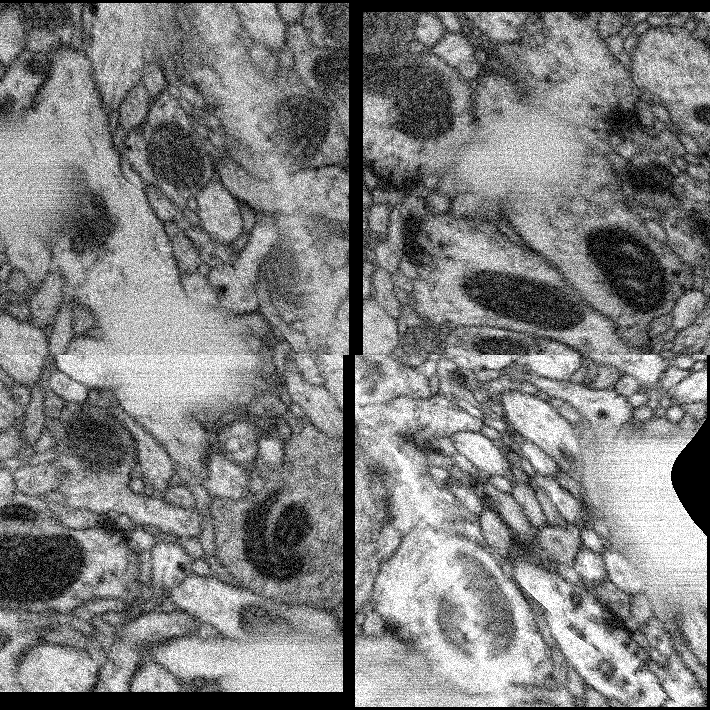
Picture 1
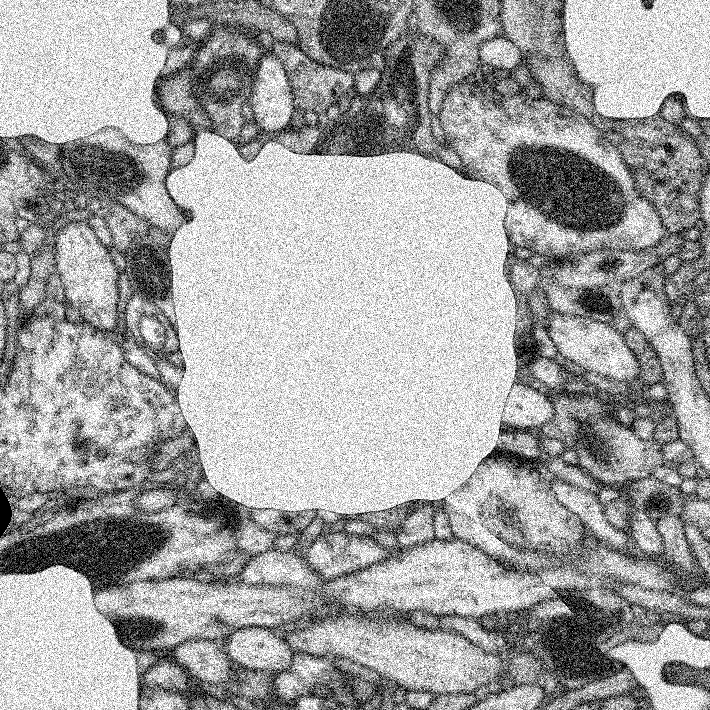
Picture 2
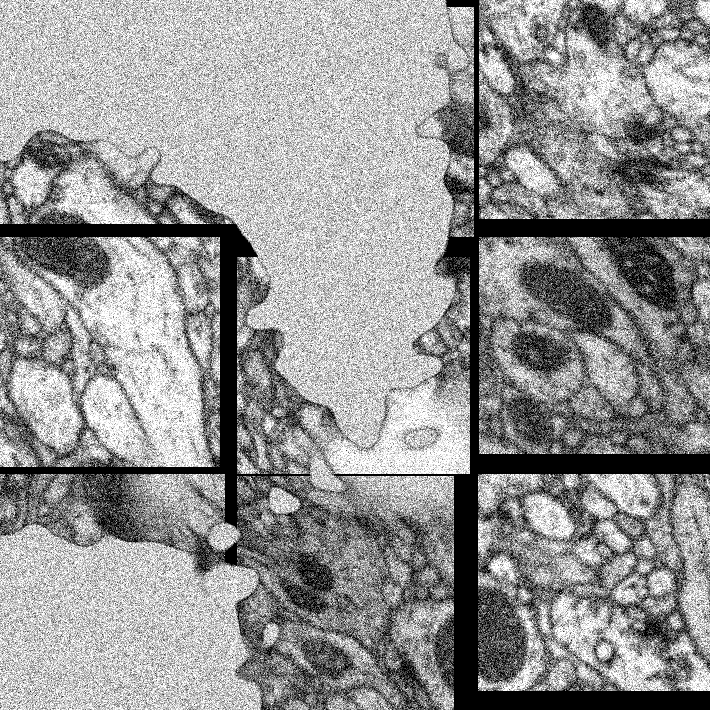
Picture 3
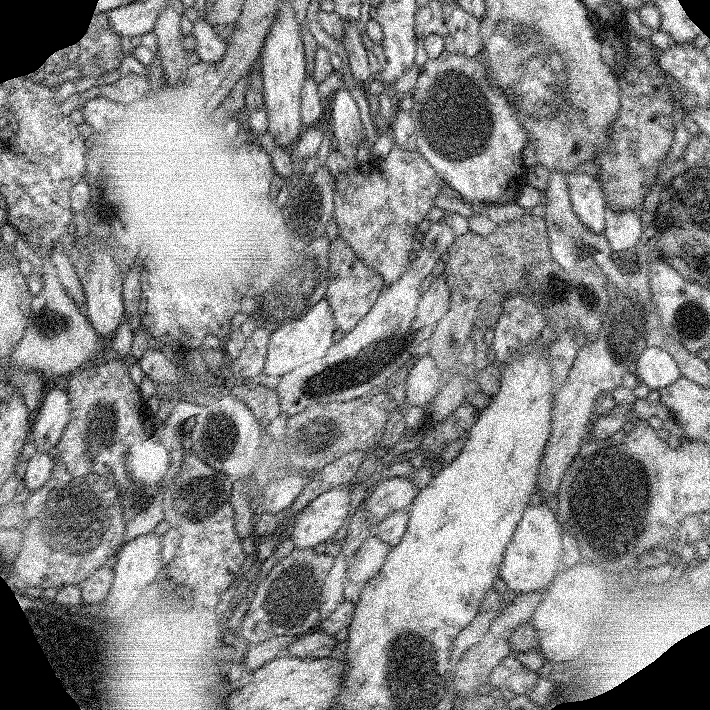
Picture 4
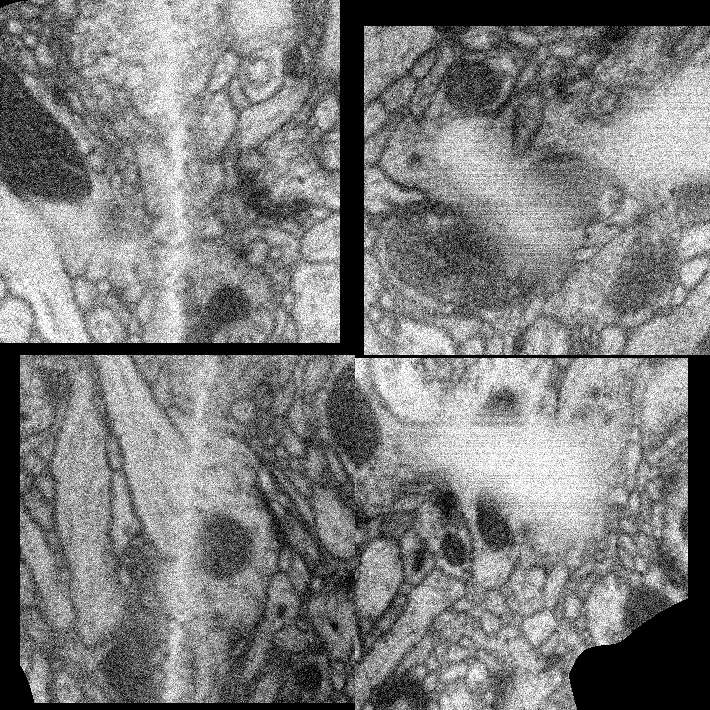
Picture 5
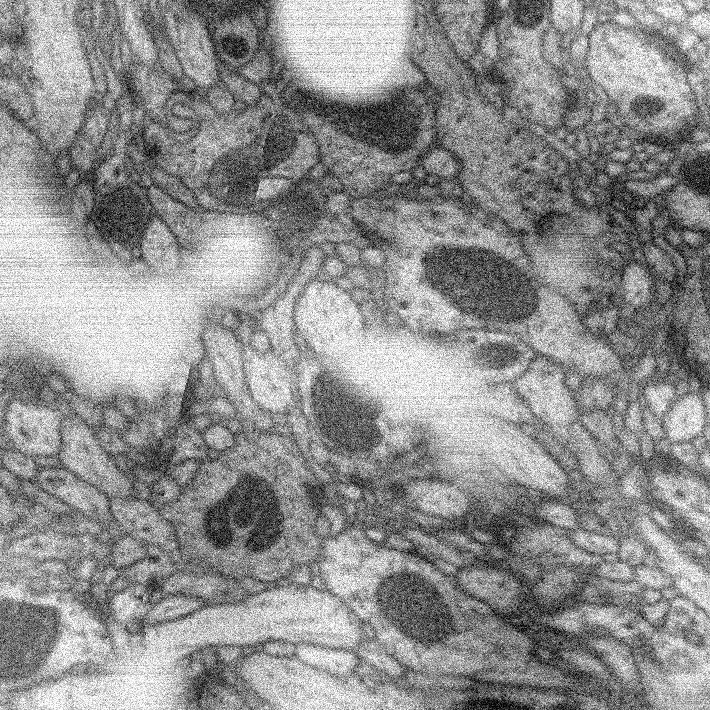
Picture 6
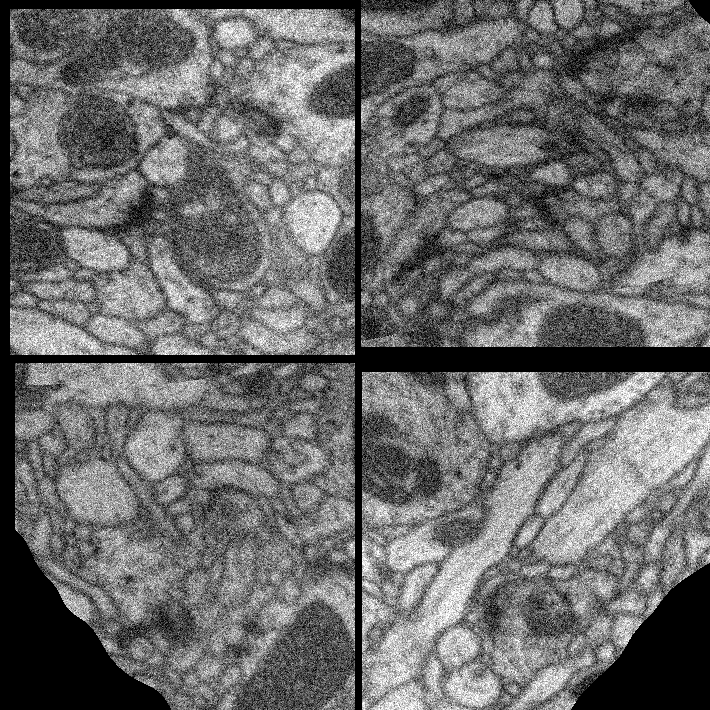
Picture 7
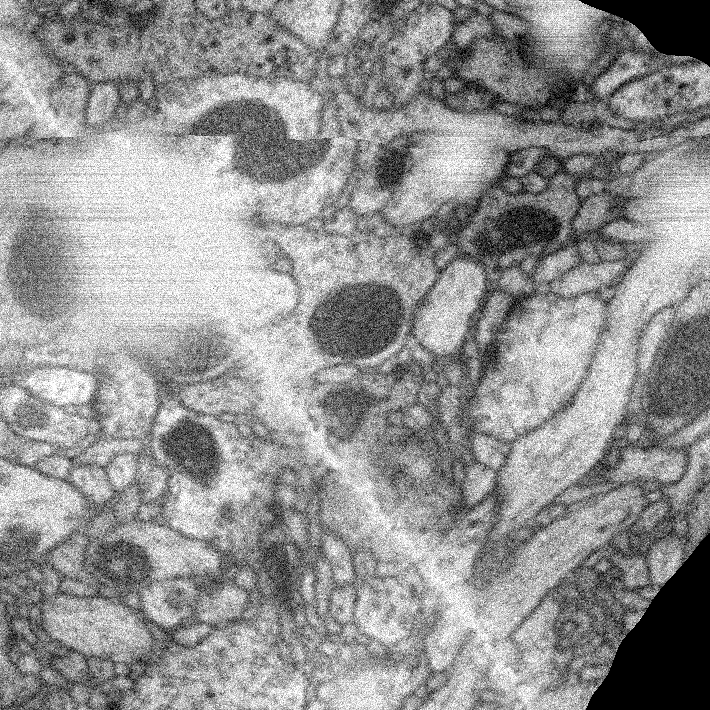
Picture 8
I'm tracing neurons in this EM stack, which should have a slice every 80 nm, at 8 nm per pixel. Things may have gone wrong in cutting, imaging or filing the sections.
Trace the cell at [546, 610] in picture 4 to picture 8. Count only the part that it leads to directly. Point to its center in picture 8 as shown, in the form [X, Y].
[110, 629]

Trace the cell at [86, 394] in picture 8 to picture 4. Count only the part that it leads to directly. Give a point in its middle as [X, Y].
[321, 518]

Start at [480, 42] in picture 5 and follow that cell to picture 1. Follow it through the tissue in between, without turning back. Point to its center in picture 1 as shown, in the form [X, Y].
[135, 151]

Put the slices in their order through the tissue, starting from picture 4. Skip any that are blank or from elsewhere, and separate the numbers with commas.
4, 3, 1, 7, 6, 5, 2, 8

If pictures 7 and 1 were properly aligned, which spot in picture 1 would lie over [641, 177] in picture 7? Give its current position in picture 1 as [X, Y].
[607, 547]

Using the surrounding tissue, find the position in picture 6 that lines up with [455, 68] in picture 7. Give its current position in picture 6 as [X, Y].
[557, 358]

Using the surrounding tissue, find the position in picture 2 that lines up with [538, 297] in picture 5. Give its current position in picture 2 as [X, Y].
[425, 103]

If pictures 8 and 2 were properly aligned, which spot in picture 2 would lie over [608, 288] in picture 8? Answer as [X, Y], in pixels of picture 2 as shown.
[583, 532]

